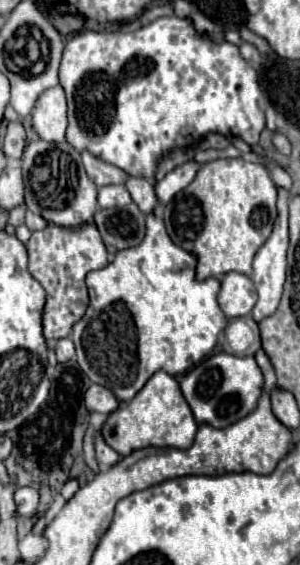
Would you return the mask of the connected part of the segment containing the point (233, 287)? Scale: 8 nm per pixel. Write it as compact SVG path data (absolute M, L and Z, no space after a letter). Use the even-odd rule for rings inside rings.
M239 272L225 274L219 292L219 306L227 318L249 316L257 302L257 292L249 276Z

